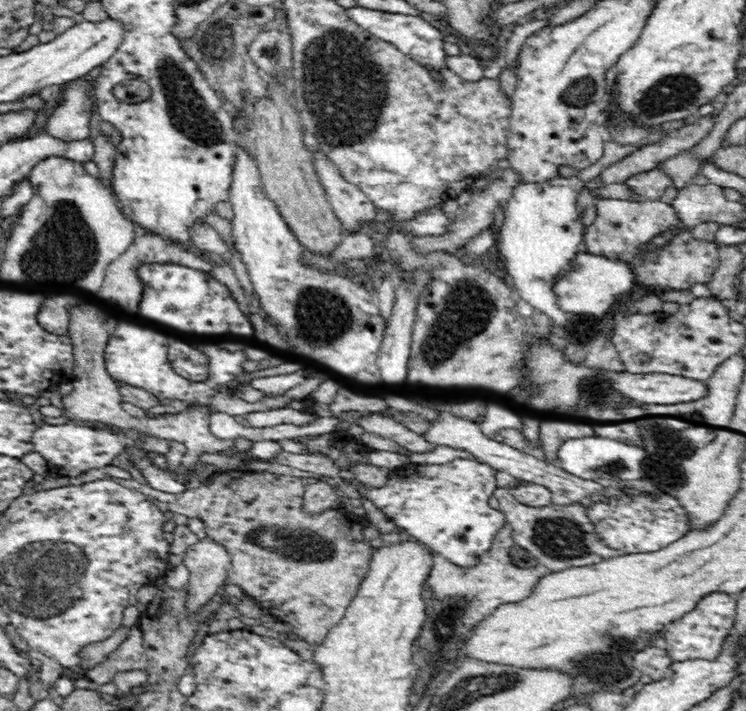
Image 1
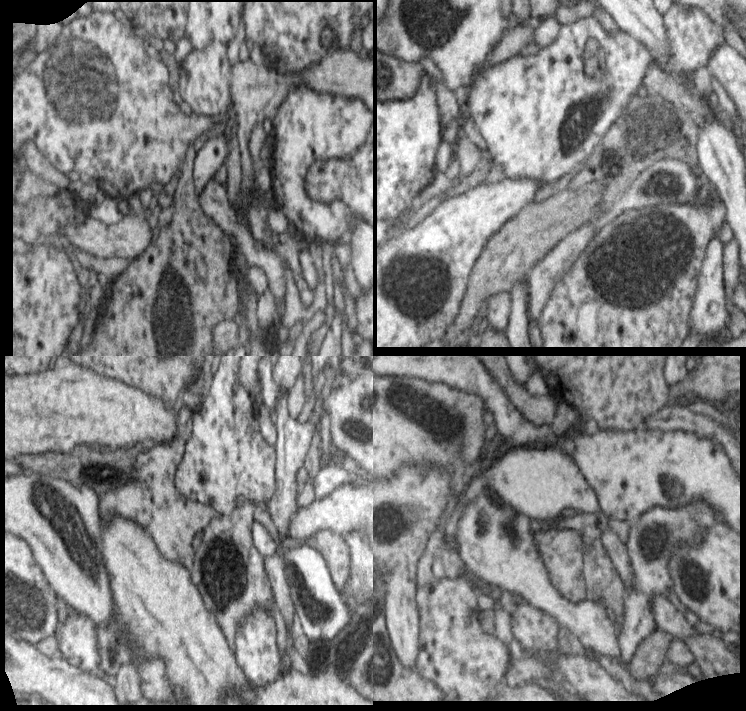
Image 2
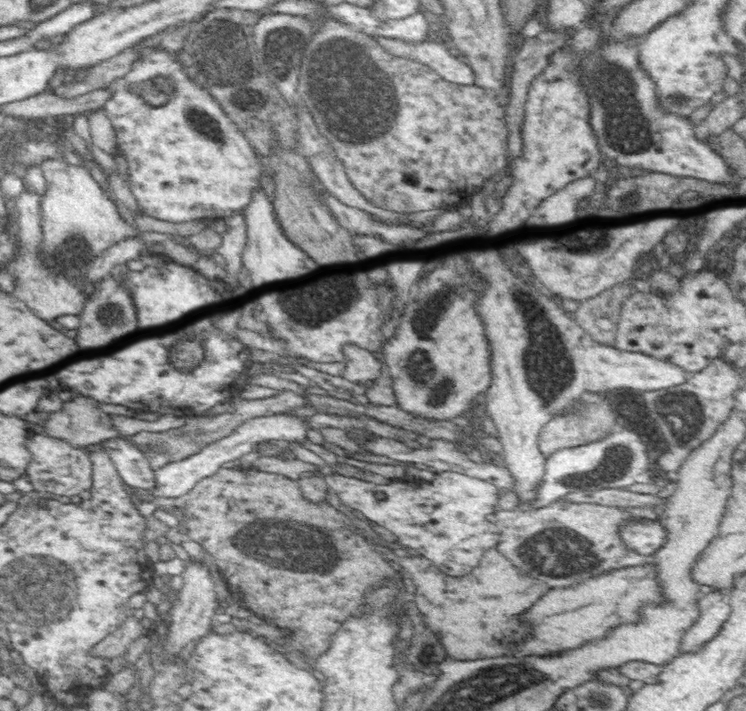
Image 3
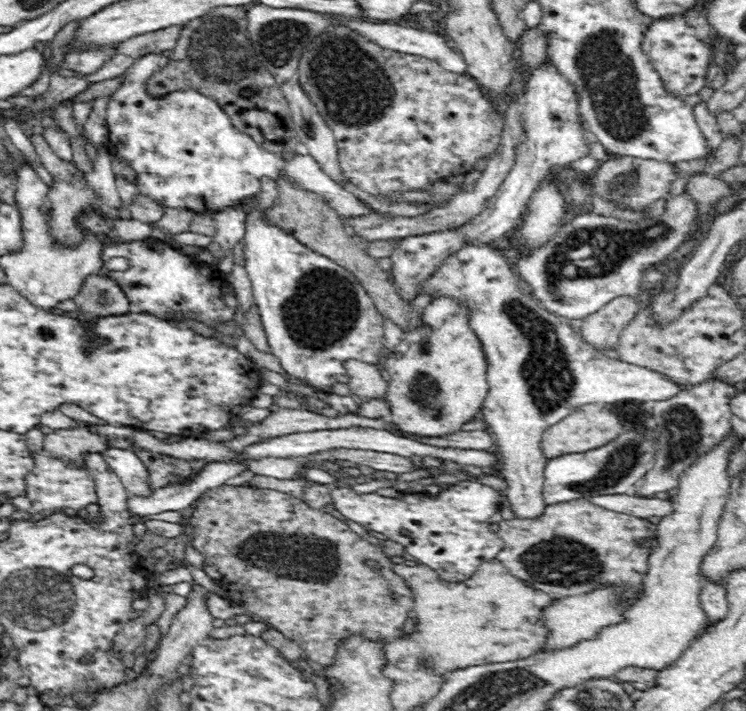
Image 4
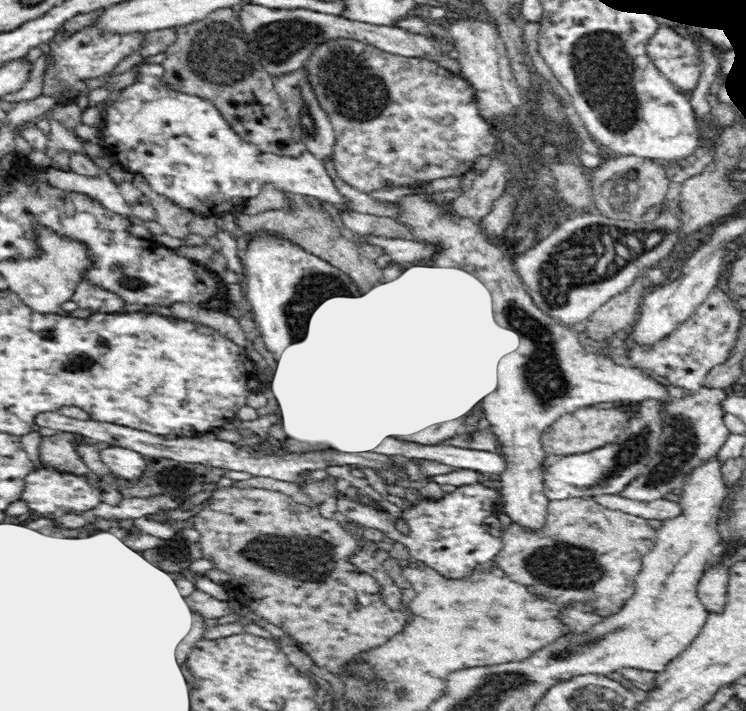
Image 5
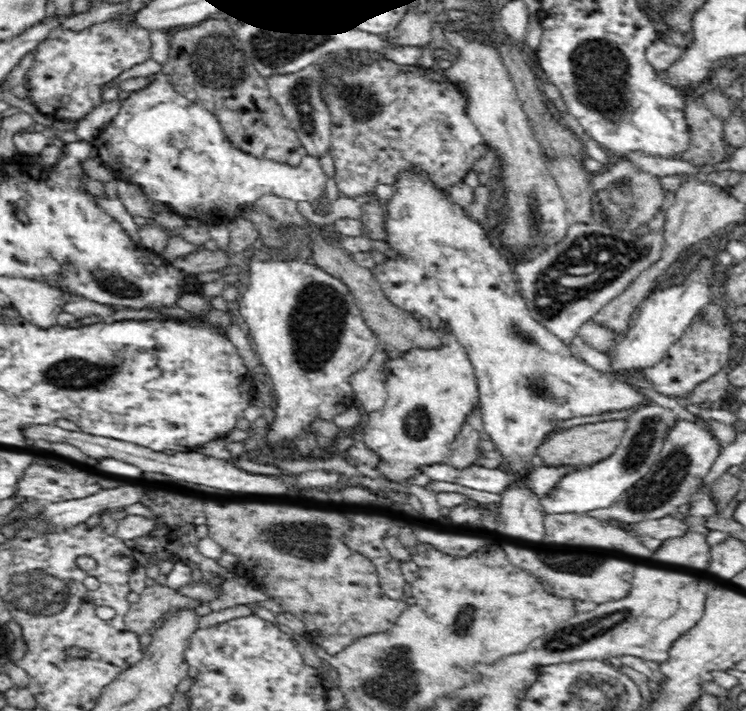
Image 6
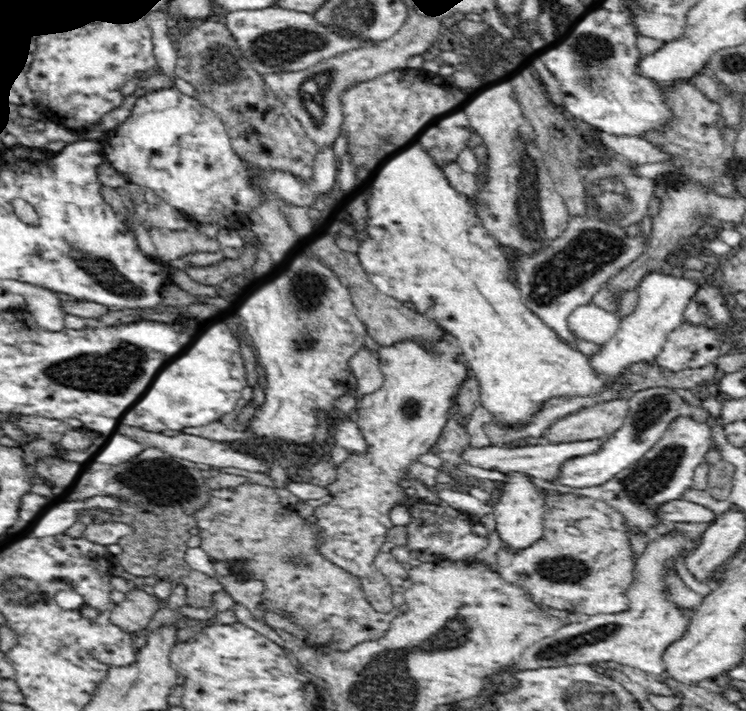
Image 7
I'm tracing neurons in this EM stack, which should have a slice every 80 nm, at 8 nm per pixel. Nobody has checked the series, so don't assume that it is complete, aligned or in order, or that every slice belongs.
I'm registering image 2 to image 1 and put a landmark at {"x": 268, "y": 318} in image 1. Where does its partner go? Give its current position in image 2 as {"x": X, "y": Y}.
{"x": 409, "y": 236}

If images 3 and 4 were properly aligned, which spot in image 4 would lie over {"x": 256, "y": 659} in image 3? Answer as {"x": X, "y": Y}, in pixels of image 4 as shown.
{"x": 257, "y": 663}

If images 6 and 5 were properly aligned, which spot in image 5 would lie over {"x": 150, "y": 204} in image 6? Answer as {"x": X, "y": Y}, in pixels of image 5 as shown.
{"x": 152, "y": 197}

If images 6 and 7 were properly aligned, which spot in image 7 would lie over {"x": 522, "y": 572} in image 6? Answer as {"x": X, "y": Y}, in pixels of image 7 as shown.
{"x": 514, "y": 583}

